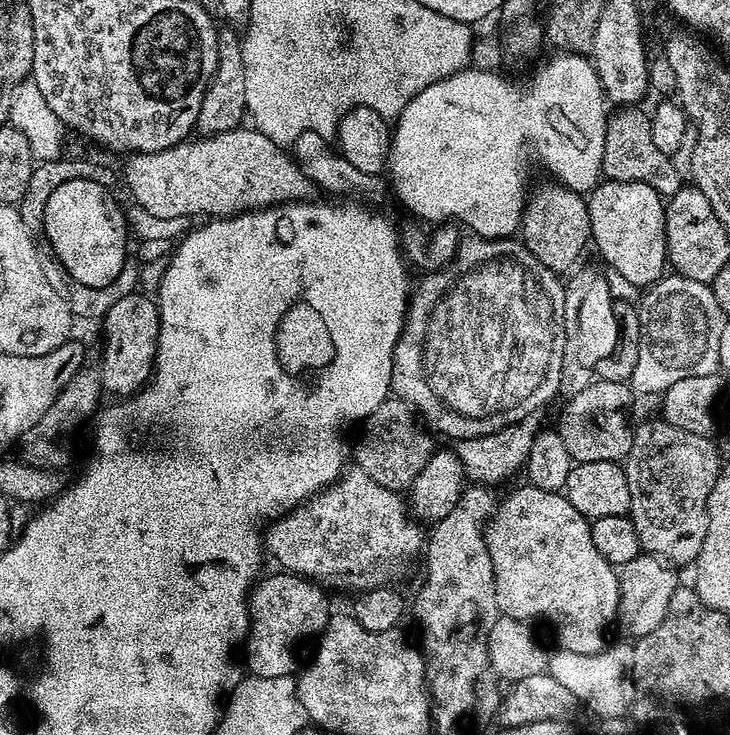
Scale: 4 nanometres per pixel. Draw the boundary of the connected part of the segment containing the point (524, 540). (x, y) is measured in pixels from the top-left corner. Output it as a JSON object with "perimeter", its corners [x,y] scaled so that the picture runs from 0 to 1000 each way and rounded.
{"perimeter":[[[719,657],[701,672],[684,682],[679,698],[668,709],[664,722],[666,743],[677,765],[679,793],[679,827],[700,842],[719,846],[747,844],[756,853],[762,871],[771,886],[790,893],[812,893],[829,886],[827,859],[833,848],[844,844],[844,826],[849,818],[849,785],[845,774],[814,744],[811,716],[805,703],[786,688],[778,676],[753,667],[733,664]]]}

